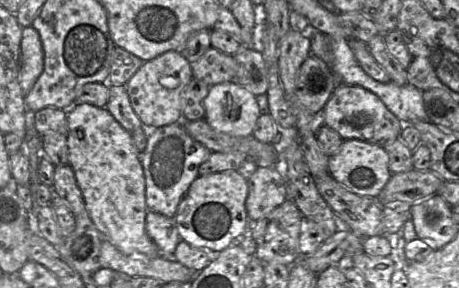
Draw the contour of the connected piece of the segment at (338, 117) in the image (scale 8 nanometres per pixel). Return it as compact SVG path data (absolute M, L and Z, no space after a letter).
M340 83L322 111L323 124L337 131L345 140L358 139L384 146L400 138L403 122L399 120L372 91Z

